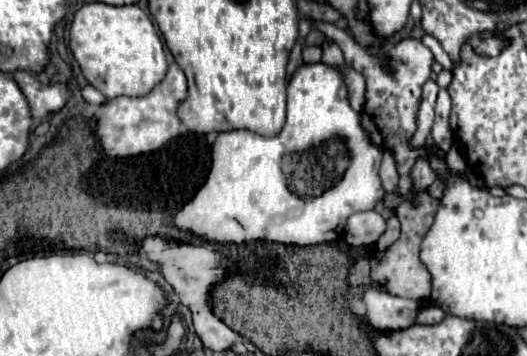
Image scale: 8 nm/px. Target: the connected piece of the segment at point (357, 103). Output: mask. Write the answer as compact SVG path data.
M346 68L342 70L342 74L346 76L346 86L348 86L348 98L350 98L350 106L360 112L364 108L364 90L366 90L366 78L352 70L352 68Z

